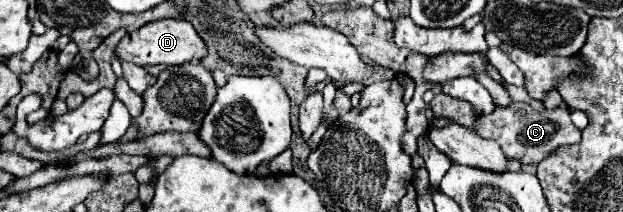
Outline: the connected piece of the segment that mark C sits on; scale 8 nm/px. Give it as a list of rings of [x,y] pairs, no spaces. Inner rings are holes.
[[[562,101],[556,109],[544,111],[532,109],[528,103],[510,103],[508,107],[496,107],[492,113],[480,115],[480,119],[476,121],[476,133],[486,139],[494,139],[506,157],[516,159],[522,165],[536,165],[558,145],[570,145],[570,141],[578,143],[582,139],[582,131],[572,123],[570,113],[572,109],[566,105],[566,101]]]

